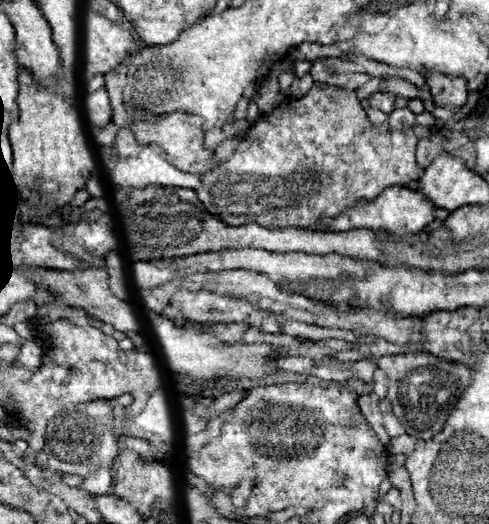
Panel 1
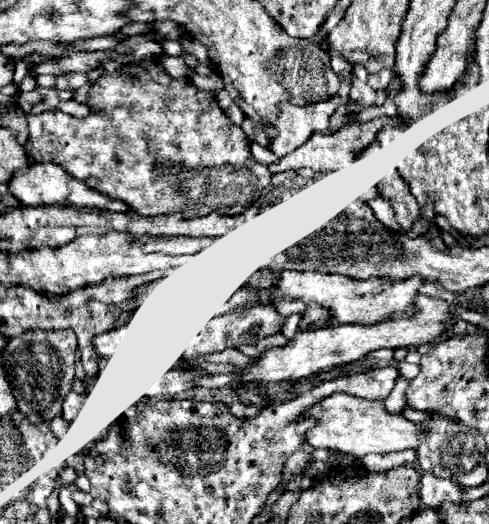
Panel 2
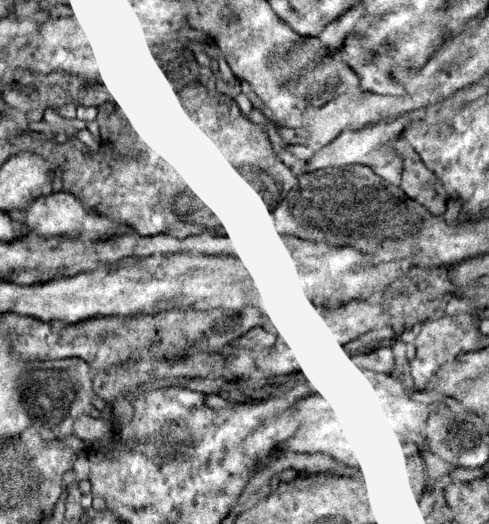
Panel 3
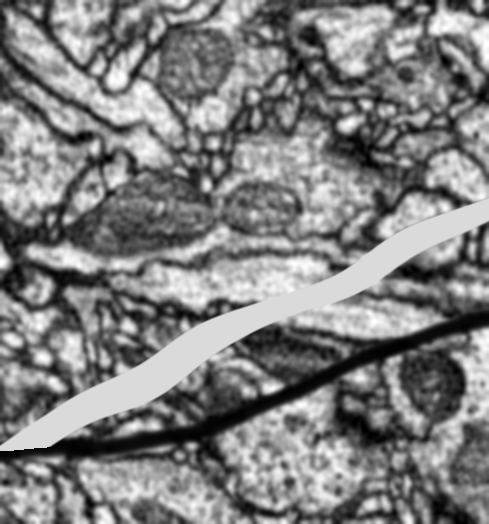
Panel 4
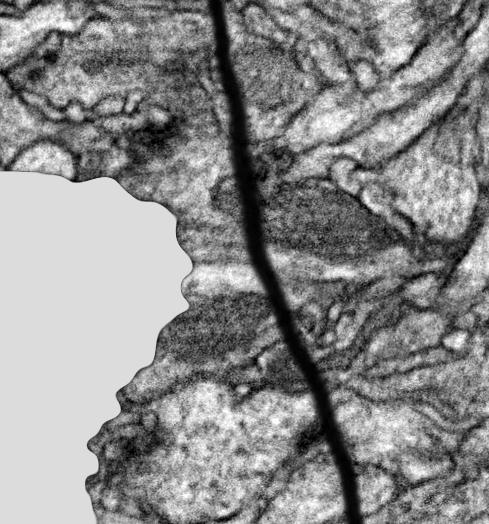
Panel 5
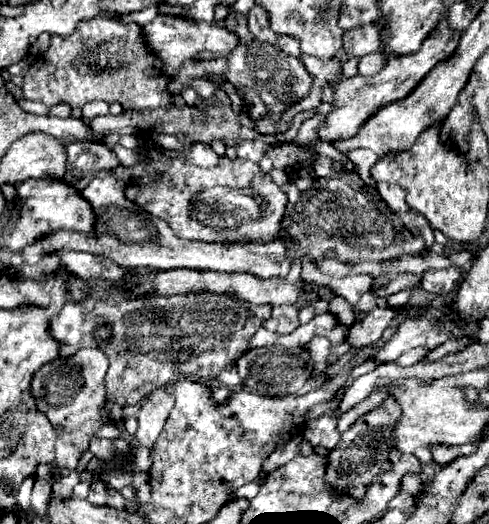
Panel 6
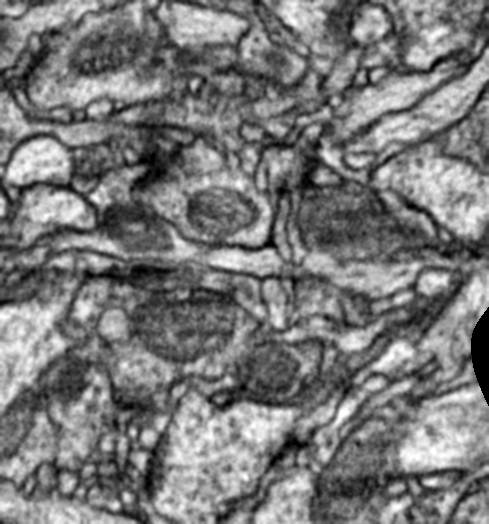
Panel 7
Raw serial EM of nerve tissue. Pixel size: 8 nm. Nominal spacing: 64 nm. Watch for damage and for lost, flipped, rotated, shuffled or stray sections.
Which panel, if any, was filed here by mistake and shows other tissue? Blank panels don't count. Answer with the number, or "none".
none

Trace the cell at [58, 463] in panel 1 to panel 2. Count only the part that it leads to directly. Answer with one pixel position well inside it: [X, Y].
[454, 452]

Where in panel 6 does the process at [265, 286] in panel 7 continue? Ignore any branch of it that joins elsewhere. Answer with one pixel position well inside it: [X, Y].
[284, 321]

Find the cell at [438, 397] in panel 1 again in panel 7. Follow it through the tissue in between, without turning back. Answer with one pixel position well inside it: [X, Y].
[80, 397]

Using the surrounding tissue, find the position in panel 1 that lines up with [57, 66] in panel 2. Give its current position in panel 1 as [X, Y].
[390, 88]

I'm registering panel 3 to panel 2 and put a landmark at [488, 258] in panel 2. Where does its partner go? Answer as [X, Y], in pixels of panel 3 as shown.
[488, 228]

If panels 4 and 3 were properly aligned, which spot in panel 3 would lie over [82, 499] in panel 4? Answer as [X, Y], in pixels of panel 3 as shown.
[423, 499]

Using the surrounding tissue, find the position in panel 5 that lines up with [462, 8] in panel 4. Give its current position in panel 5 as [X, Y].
[37, 3]

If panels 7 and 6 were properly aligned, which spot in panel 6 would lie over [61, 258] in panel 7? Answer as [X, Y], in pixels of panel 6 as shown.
[52, 259]

